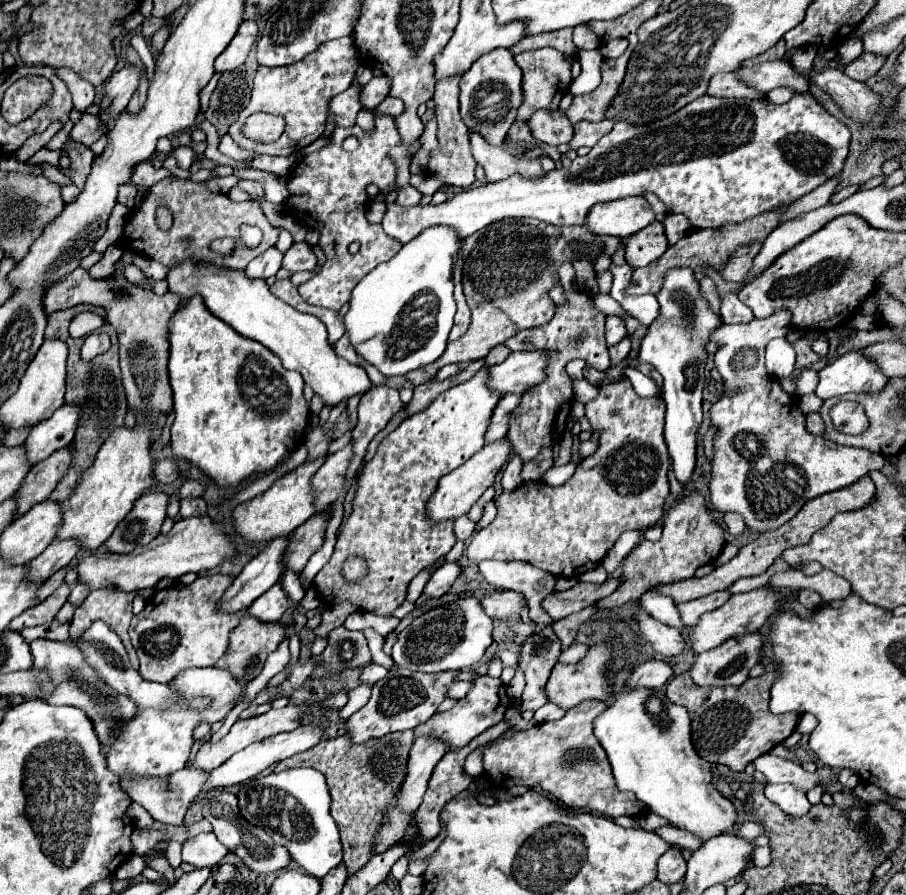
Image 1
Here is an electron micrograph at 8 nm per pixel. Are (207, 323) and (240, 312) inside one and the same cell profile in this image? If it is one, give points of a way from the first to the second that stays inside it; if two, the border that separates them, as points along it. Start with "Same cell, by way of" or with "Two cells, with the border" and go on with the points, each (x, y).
Two cells, with the border (184, 301), (192, 297), (201, 297), (204, 305), (218, 319), (231, 325), (232, 329), (235, 329), (240, 335), (262, 343), (272, 353), (276, 354)

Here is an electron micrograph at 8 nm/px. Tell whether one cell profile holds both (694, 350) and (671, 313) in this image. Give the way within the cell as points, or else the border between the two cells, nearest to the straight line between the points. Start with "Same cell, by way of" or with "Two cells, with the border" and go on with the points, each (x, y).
Same cell, by way of (692, 351), (677, 315)

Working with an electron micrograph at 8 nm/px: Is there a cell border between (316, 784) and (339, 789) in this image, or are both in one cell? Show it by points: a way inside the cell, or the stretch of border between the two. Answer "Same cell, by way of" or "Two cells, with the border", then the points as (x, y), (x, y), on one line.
Two cells, with the border (274, 772), (305, 767), (316, 769), (316, 771), (324, 774), (331, 797), (331, 814), (340, 830), (341, 844), (344, 850), (343, 864)

